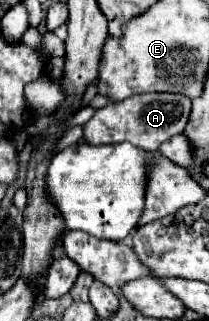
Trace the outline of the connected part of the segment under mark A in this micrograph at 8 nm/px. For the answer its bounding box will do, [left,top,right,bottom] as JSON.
[82,95,190,151]

